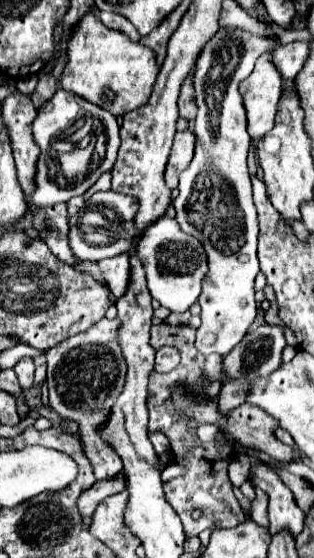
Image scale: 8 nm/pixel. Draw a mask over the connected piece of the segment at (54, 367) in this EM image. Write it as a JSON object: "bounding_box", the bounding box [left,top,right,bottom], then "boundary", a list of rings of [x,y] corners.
{"bounding_box":[46,318,126,480],"boundary":[[[102,318],[92,328],[82,334],[76,334],[62,344],[46,350],[48,362],[48,390],[50,390],[50,406],[62,416],[80,424],[80,442],[86,458],[92,464],[96,480],[108,480],[122,472],[122,460],[116,456],[110,446],[106,446],[96,428],[106,422],[110,406],[116,402],[118,394],[124,386],[126,362],[120,354],[116,342],[116,330],[120,322]]]}

